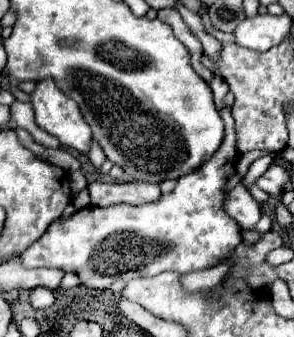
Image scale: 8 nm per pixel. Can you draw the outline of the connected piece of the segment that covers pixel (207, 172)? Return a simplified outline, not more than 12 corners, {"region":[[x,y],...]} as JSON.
{"region":[[225,138],[171,194],[49,224],[23,266],[115,280],[187,274],[241,244]]}

